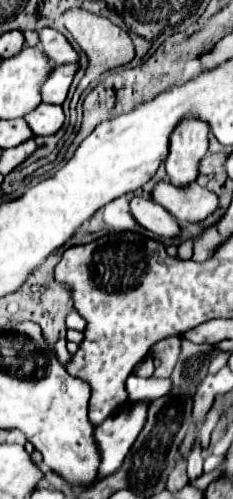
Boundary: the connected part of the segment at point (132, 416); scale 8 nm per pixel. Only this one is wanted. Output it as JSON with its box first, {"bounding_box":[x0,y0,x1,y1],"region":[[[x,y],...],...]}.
{"bounding_box":[96,399,148,477],"region":[[[148,399],[144,401],[128,401],[126,407],[120,407],[116,415],[110,415],[96,429],[96,443],[100,449],[100,467],[98,477],[112,475],[120,469],[124,457],[128,455],[136,435],[144,427],[144,419],[148,415]]]}

